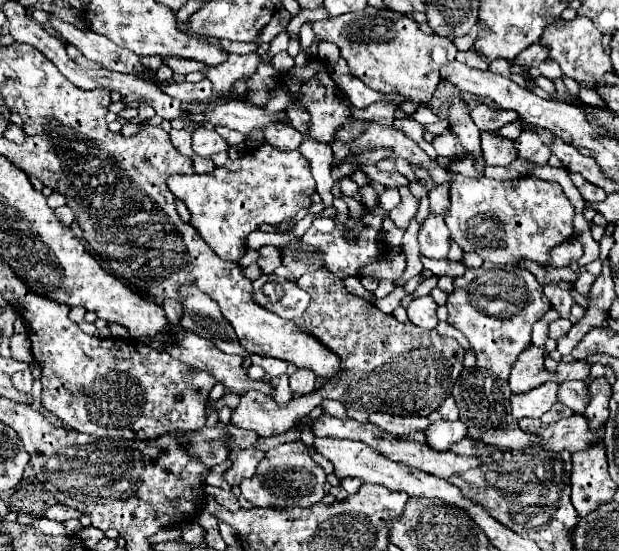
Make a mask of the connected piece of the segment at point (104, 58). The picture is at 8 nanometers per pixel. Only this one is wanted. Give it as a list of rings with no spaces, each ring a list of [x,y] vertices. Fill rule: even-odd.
[[[50,16],[50,22],[62,34],[64,42],[74,44],[88,60],[100,64],[104,70],[134,74],[136,78],[146,76],[146,66],[130,50],[122,50],[122,46],[116,46],[108,38],[102,38],[92,30],[80,30],[72,24],[60,22],[54,16]]]

